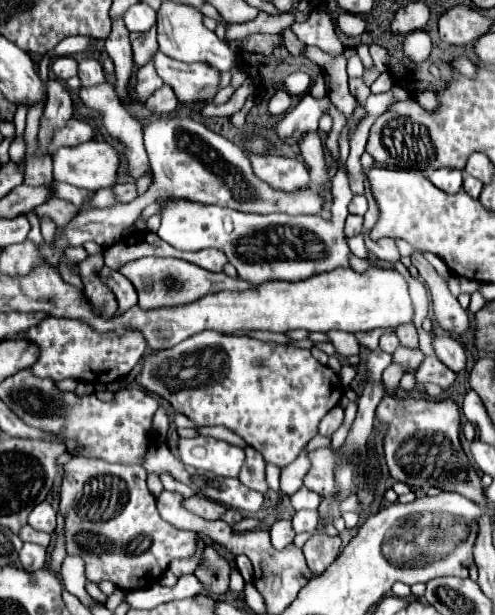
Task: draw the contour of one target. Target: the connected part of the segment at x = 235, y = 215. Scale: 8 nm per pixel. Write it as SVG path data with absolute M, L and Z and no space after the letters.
M337 169L335 177L331 179L333 202L331 205L331 221L325 221L321 215L287 215L287 213L269 213L269 215L257 215L257 213L241 213L235 209L225 209L219 205L203 205L195 201L187 201L183 197L163 197L157 199L161 205L161 227L157 235L173 245L175 249L183 251L201 251L201 249L219 249L227 255L227 261L233 263L239 277L255 283L267 283L267 281L303 281L315 273L331 271L339 265L347 265L349 247L345 243L343 223L349 215L348 205L353 199L353 193L347 183L347 171Z

